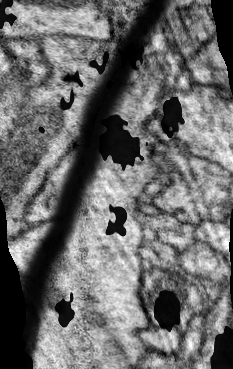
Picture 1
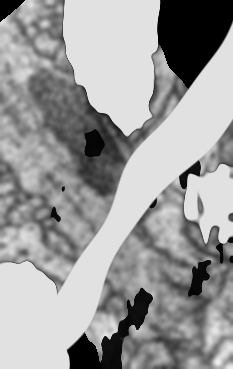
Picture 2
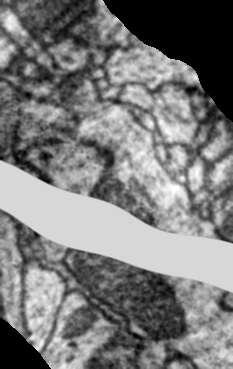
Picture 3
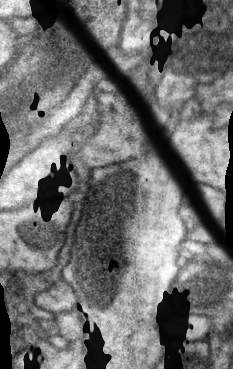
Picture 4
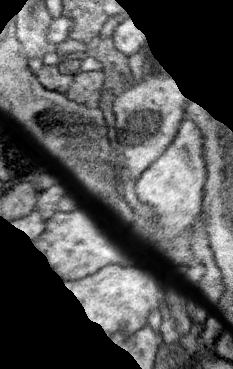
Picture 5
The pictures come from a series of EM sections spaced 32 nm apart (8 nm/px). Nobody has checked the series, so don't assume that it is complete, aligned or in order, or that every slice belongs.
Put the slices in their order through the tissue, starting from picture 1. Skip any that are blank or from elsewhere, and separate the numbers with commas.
1, 5, 2, 4, 3

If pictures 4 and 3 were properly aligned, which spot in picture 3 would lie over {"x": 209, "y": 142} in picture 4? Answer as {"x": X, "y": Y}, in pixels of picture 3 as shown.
{"x": 133, "y": 57}

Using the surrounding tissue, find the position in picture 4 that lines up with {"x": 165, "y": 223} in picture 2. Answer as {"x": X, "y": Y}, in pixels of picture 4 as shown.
{"x": 110, "y": 144}

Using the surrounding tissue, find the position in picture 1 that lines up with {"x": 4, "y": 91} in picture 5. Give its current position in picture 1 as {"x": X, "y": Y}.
{"x": 65, "y": 350}

